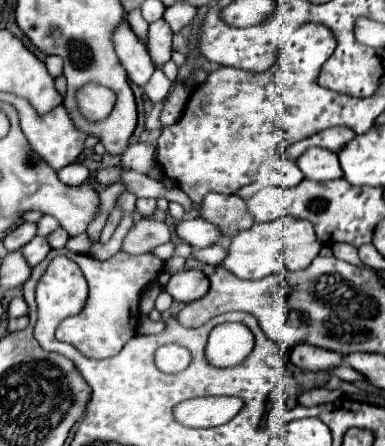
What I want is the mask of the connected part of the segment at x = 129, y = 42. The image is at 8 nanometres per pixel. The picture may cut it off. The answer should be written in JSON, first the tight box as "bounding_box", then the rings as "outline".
{"bounding_box":[112,20,154,86],"outline":[[[122,20],[120,26],[114,28],[112,42],[114,42],[114,50],[116,50],[122,66],[128,72],[130,82],[144,86],[150,80],[154,66],[152,66],[152,60],[148,58],[146,46],[138,40],[138,36],[132,32],[132,28],[128,26],[126,20]]]}

